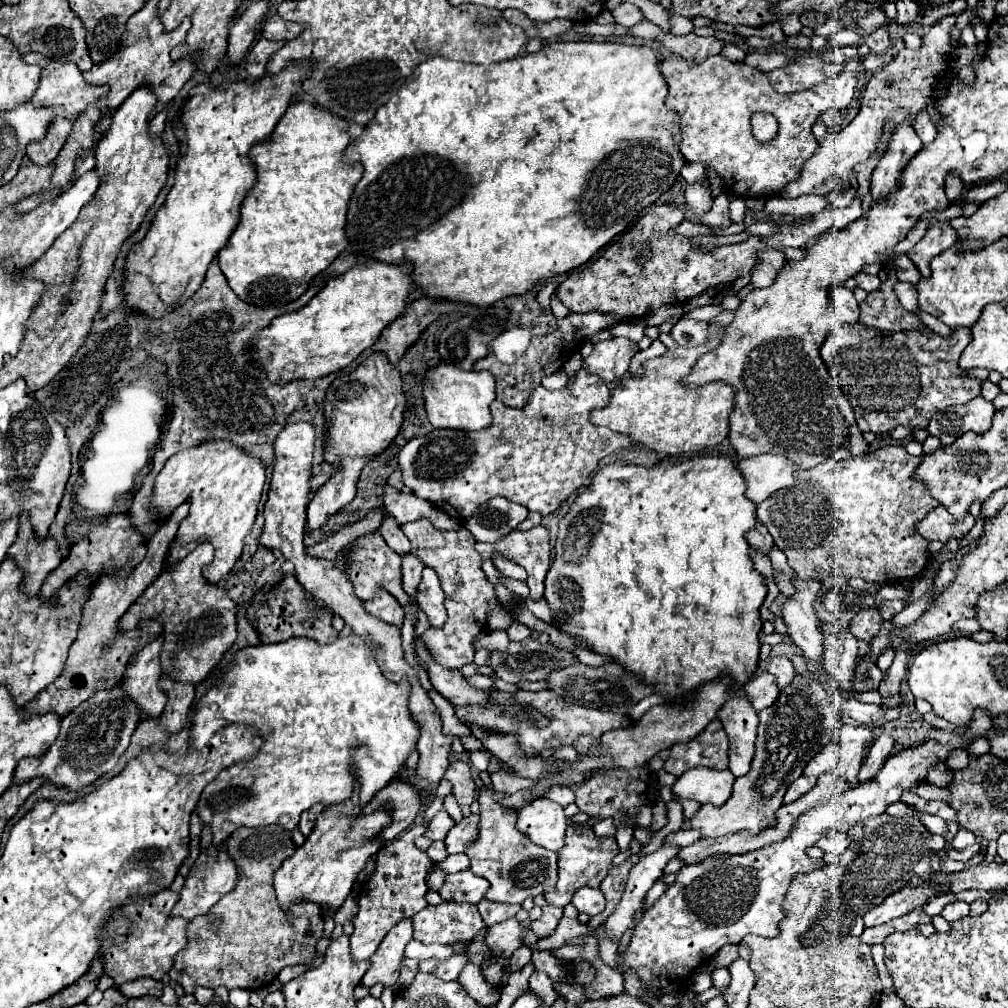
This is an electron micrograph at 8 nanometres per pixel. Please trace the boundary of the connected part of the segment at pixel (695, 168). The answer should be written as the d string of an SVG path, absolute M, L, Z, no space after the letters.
M684 164L682 168L682 178L688 182L688 184L694 184L694 182L700 182L704 178L708 178L706 174L706 168L702 164Z

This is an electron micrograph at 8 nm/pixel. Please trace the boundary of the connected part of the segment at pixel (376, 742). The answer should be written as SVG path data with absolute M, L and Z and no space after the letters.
M358 634L338 638L332 644L318 644L312 638L290 638L278 644L238 650L228 668L224 668L222 678L198 702L190 728L190 750L202 748L220 726L232 722L250 724L254 732L264 736L256 758L222 770L202 792L198 814L212 828L214 842L224 842L240 826L278 824L284 830L294 830L304 810L318 802L326 806L342 804L350 800L354 788L358 788L360 806L366 806L376 792L398 776L420 738L420 726L408 710L408 694L410 682L390 682L378 668L376 644L366 642Z

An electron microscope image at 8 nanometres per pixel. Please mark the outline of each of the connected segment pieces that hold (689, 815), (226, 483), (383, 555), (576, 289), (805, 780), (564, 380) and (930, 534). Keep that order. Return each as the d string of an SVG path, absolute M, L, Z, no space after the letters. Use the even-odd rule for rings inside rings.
M674 798L673 800L678 801L683 806L684 818L687 820L692 819L696 812L699 810L701 804L695 800L683 799L683 798Z
M204 440L198 446L176 452L156 476L152 496L152 508L158 518L166 518L178 504L186 500L190 502L190 512L180 522L176 540L170 546L168 566L184 558L198 542L210 542L214 544L214 562L208 566L204 576L214 584L220 582L234 568L242 554L244 538L252 532L264 482L264 460L244 452L230 440Z
M368 534L368 536L362 536L356 540L354 548L352 548L352 576L350 582L354 584L356 588L356 596L360 596L362 600L370 600L372 596L376 596L374 592L378 590L386 590L388 594L392 594L400 606L404 608L406 614L414 614L414 608L412 608L412 600L410 596L402 590L402 576L400 576L400 562L402 558L396 556L388 544L384 544L384 538L380 534Z
M854 198L848 208L826 206L808 224L782 224L770 238L750 236L742 244L718 246L712 252L702 252L690 238L676 232L676 226L684 220L684 212L680 208L650 206L626 232L616 236L596 260L592 258L588 264L574 270L556 288L554 296L570 312L602 312L610 314L616 322L642 318L662 304L682 304L698 294L704 294L710 288L732 284L736 278L746 276L756 264L758 254L768 248L802 248L804 242L812 236L828 230L838 230L856 222L862 216L860 204L860 198Z
M800 776L796 782L790 784L790 788L788 788L786 796L784 796L784 804L790 804L790 802L802 798L806 792L812 790L814 784L816 784L816 778L812 778L812 776L810 778L808 776Z
M558 370L558 372L550 374L550 376L544 376L544 378L542 378L542 382L544 382L544 386L546 386L546 388L550 388L550 390L564 388L564 386L568 384L568 374L566 374L564 370ZM544 380L548 380L548 384L546 384Z
M936 506L932 512L928 512L928 516L924 520L920 520L916 524L916 532L922 538L926 538L928 542L932 542L932 540L946 542L950 536L962 538L964 534L970 532L972 526L974 526L974 518L972 516L968 516L962 522L956 522L944 506Z

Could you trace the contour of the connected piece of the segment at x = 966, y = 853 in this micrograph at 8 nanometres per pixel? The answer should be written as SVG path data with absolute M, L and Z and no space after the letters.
M946 840L944 851L947 854L947 856L950 857L951 859L966 862L979 853L980 847L981 847L980 845L974 843L962 850L957 850L952 846L951 842L948 842Z

